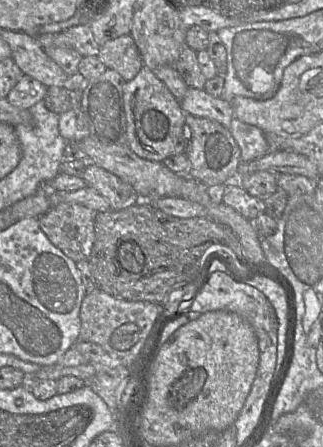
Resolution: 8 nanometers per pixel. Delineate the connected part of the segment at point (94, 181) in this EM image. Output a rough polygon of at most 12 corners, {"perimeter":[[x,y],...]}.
{"perimeter":[[88,162],[82,178],[121,210],[141,200],[130,184]]}

